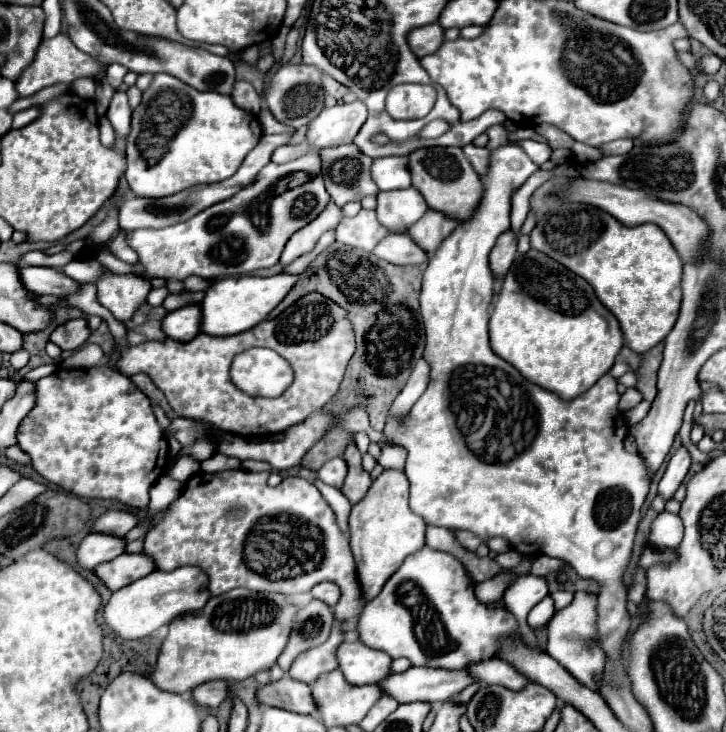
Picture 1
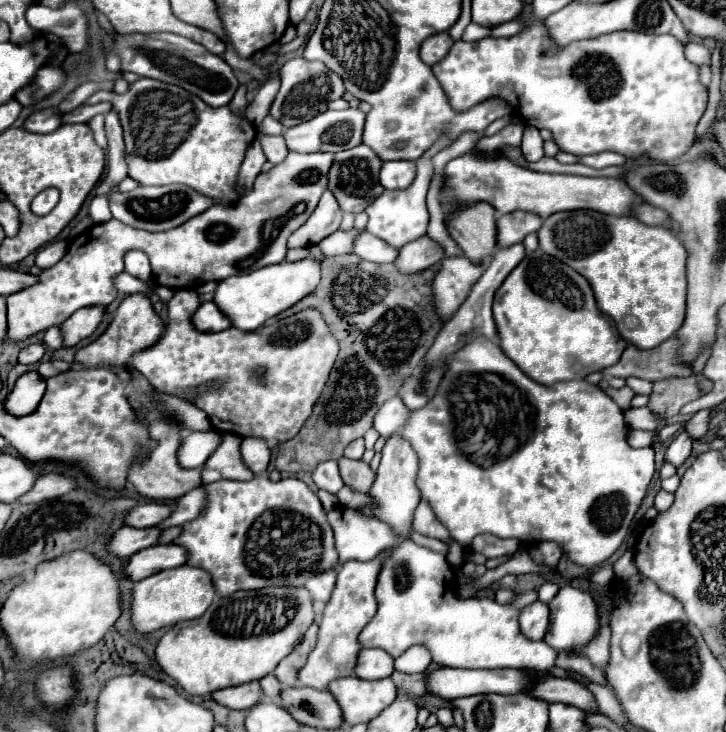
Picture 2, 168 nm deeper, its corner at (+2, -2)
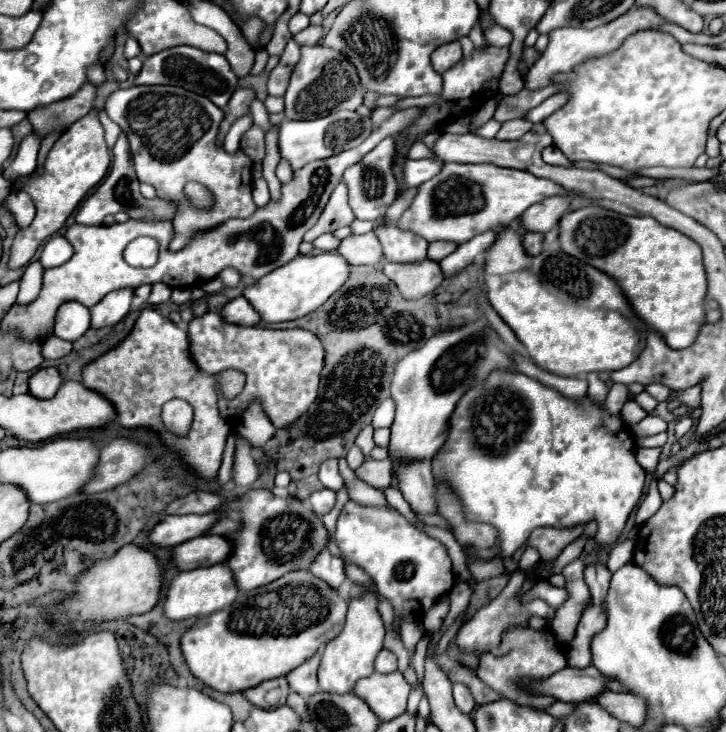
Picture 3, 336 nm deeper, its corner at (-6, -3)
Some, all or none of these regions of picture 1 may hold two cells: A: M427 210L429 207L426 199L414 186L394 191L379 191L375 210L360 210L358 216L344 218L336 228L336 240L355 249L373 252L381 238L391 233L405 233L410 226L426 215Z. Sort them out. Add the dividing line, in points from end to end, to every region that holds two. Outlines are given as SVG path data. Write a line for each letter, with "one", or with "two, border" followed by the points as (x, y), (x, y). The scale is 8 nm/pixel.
A: two, border (375, 210), (377, 220), (390, 233)

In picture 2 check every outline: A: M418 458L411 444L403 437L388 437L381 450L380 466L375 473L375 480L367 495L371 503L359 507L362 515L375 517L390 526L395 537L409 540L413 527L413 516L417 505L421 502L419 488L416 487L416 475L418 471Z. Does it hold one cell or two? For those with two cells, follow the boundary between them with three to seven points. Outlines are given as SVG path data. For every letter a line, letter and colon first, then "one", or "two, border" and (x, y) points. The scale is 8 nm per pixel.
A: one

